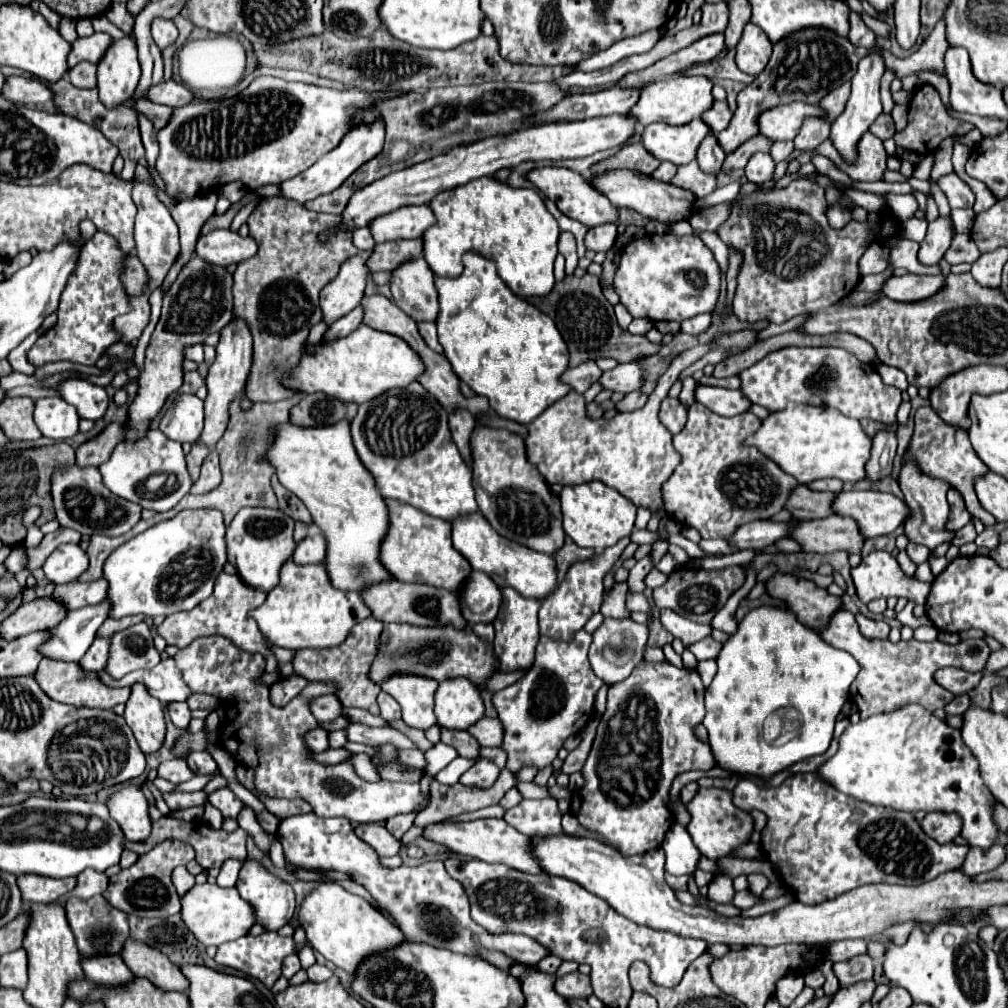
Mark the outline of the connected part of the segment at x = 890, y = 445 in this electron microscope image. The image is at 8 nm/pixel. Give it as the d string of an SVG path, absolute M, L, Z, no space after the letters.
M879 431L873 437L871 457L869 457L867 465L865 465L869 481L881 481L883 477L891 475L895 451L897 451L895 433L891 433L891 431Z

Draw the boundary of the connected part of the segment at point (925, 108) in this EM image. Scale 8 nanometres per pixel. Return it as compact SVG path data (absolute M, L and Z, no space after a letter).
M921 85L919 89L913 91L913 97L909 101L909 125L901 133L897 133L893 139L897 145L907 147L919 155L931 155L939 147L939 143L945 137L949 137L951 133L963 135L963 133L969 133L971 129L973 129L971 123L957 121L947 113L947 109L943 107L943 101L939 97L939 91L933 85Z

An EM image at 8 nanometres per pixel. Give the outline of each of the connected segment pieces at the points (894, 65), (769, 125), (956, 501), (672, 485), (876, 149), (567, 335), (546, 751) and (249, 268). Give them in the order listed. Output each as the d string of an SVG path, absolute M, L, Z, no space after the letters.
M939 21L935 25L935 29L931 31L929 39L925 39L925 43L907 59L899 59L895 57L891 51L883 53L885 57L885 65L889 69L897 71L897 77L905 77L905 75L913 75L921 69L927 71L935 71L943 75L943 53L949 49L949 43L945 39L945 23Z
M801 101L777 105L775 109L767 109L767 113L759 115L759 133L769 141L791 141L797 135L803 119L809 115L825 117L825 111L819 105L807 105Z
M950 488L947 492L947 501L950 505L949 521L947 523L947 529L956 531L965 526L971 520L971 515L967 511L964 500L961 494Z
M701 403L689 407L685 429L673 435L673 447L681 455L681 463L661 489L669 517L681 525L695 527L703 539L723 539L731 537L739 525L769 519L783 509L797 481L757 449L743 445L743 439L755 433L759 423L761 419L753 413L721 417Z
M869 131L859 139L857 157L853 163L847 163L841 159L839 151L831 145L831 139L823 141L823 145L819 145L817 153L829 157L841 171L845 171L855 181L879 181L885 171L887 153L885 153L879 137L875 137Z
M565 275L563 281L557 281L549 295L529 297L527 301L555 321L569 347L569 367L577 367L583 361L599 357L613 357L619 363L631 363L643 355L653 355L663 347L663 343L651 343L645 335L631 335L629 331L619 329L613 307L605 299L595 275Z
M579 629L571 641L555 641L553 637L539 637L535 649L535 663L513 685L493 693L493 707L503 723L503 745L507 753L507 769L517 773L523 767L545 769L557 757L563 741L583 729L593 713L593 699L603 681L595 677L587 661L591 635Z
M279 197L261 199L247 219L259 253L241 261L233 273L233 315L247 321L253 335L253 367L245 387L251 401L281 401L299 395L283 381L299 365L309 329L321 321L319 293L337 277L343 261L359 251L351 243L351 231L331 235L325 245L317 243L317 233L335 227L339 219L339 215L315 213Z

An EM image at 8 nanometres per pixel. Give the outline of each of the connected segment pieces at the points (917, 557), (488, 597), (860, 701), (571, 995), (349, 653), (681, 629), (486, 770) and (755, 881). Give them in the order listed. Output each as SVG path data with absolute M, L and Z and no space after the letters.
M909 543L907 545L907 555L909 555L909 559L913 561L913 563L923 563L923 561L927 561L927 557L929 557L929 549L927 547L923 547L923 545L915 545L915 543Z
M473 571L461 591L461 613L467 623L493 623L501 607L501 589L487 581L485 573Z
M845 609L835 613L829 621L829 627L819 631L819 635L835 649L843 649L851 653L861 665L861 671L855 677L855 683L851 685L849 691L851 701L855 701L859 707L861 719L867 719L877 713L893 713L895 709L901 709L903 705L911 705L911 703L919 703L929 711L945 707L953 699L953 693L949 693L935 681L935 671L949 665L971 673L983 671L983 665L991 651L983 639L965 639L959 641L957 645L945 645L939 641L921 643L917 639L899 641L899 643L893 643L889 639L871 641L863 637L863 633L859 633L855 615Z
M579 971L567 973L563 977L555 979L555 989L565 999L577 999L577 997L589 997L593 993L589 975L581 975Z
M367 617L365 621L361 621L351 629L349 637L341 645L331 649L299 649L295 651L291 665L295 673L307 677L309 681L335 681L339 687L337 697L345 707L359 707L369 711L371 715L379 715L377 695L381 687L375 681L371 681L369 671L375 659L375 651L379 649L379 637L383 631L385 631L385 623Z
M661 609L661 615L659 615L659 621L661 625L675 637L679 637L685 645L693 643L693 641L699 641L703 637L709 637L711 635L711 627L709 625L699 625L699 623L693 623L681 615L677 615L675 611L669 611L669 609Z
M479 759L467 773L461 775L459 783L467 785L467 787L481 787L481 789L489 789L495 779L499 775L499 767L493 761L487 759Z
M753 873L753 875L749 875L749 889L751 889L751 893L761 895L763 889L765 889L767 885L769 885L769 881L767 881L765 875L761 875L761 873Z

